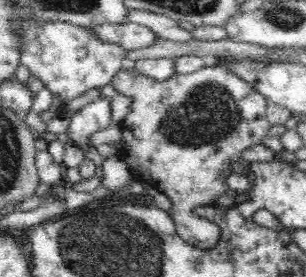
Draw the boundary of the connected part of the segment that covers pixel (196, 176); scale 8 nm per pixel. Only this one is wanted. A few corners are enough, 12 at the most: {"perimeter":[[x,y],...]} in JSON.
{"perimeter":[[209,62],[164,81],[137,68],[119,123],[131,174],[167,194],[177,234],[272,126],[268,100]]}

